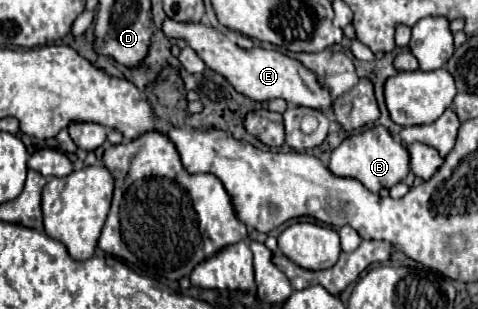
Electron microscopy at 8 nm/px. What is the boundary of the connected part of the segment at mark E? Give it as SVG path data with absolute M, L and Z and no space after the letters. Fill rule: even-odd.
M166 17L160 29L168 39L184 39L188 47L192 47L200 55L200 59L206 63L208 69L224 75L238 93L254 101L282 97L288 101L288 105L302 105L302 107L314 107L314 109L324 109L332 103L330 91L316 81L316 75L308 71L300 61L290 59L280 51L268 51L262 47L242 49L218 29L206 27L202 23L176 23L174 19Z

